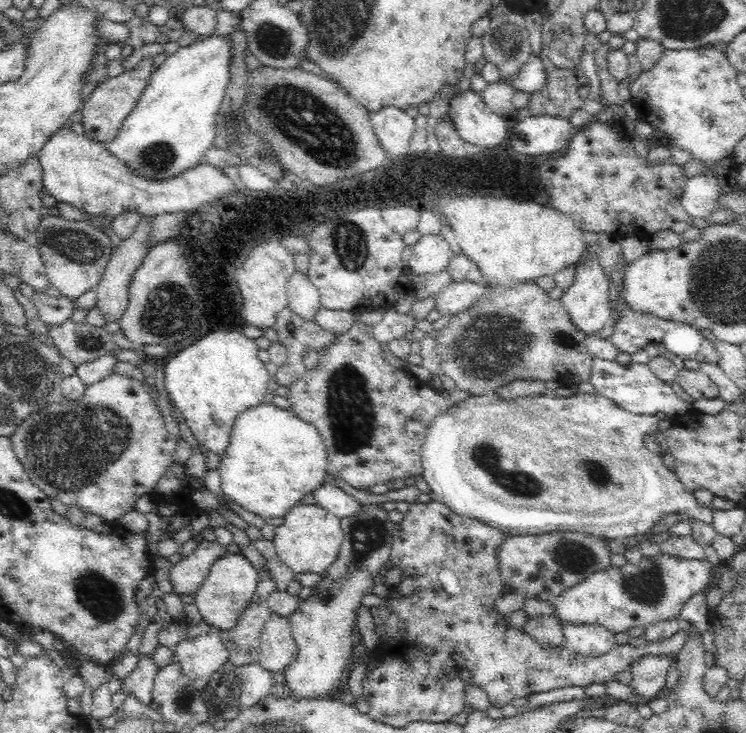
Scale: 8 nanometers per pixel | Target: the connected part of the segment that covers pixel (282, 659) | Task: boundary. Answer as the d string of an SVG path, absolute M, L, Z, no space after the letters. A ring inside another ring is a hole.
M272 613L262 629L259 663L271 673L282 672L295 659L296 653L289 617Z

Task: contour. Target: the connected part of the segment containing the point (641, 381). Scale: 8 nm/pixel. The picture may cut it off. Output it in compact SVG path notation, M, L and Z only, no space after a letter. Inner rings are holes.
M594 357L590 382L600 396L613 400L614 404L637 416L654 416L663 412L667 418L672 418L673 415L682 415L692 408L692 404L682 401L674 393L670 384L656 377L649 365L631 363L624 366L616 360Z

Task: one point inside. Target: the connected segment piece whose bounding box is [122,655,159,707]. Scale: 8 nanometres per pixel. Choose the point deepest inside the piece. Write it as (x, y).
(140, 683)

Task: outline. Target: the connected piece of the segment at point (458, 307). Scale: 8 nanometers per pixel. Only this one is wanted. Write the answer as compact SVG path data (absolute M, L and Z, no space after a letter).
M454 281L448 287L440 289L436 309L444 316L464 312L481 299L487 288L469 281Z

